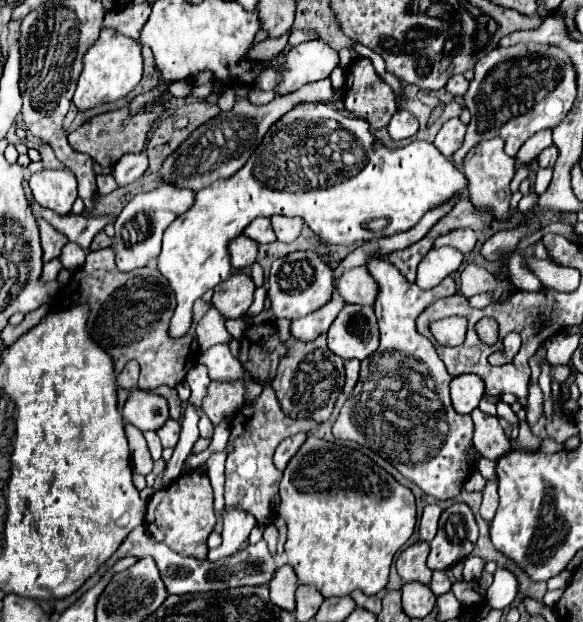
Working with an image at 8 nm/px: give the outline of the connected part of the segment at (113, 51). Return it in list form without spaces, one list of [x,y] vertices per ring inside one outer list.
[[[102,28],[100,38],[84,56],[84,70],[78,80],[78,88],[72,102],[78,106],[78,110],[88,110],[104,102],[114,102],[126,96],[140,82],[140,78],[142,78],[140,44],[112,28]]]

